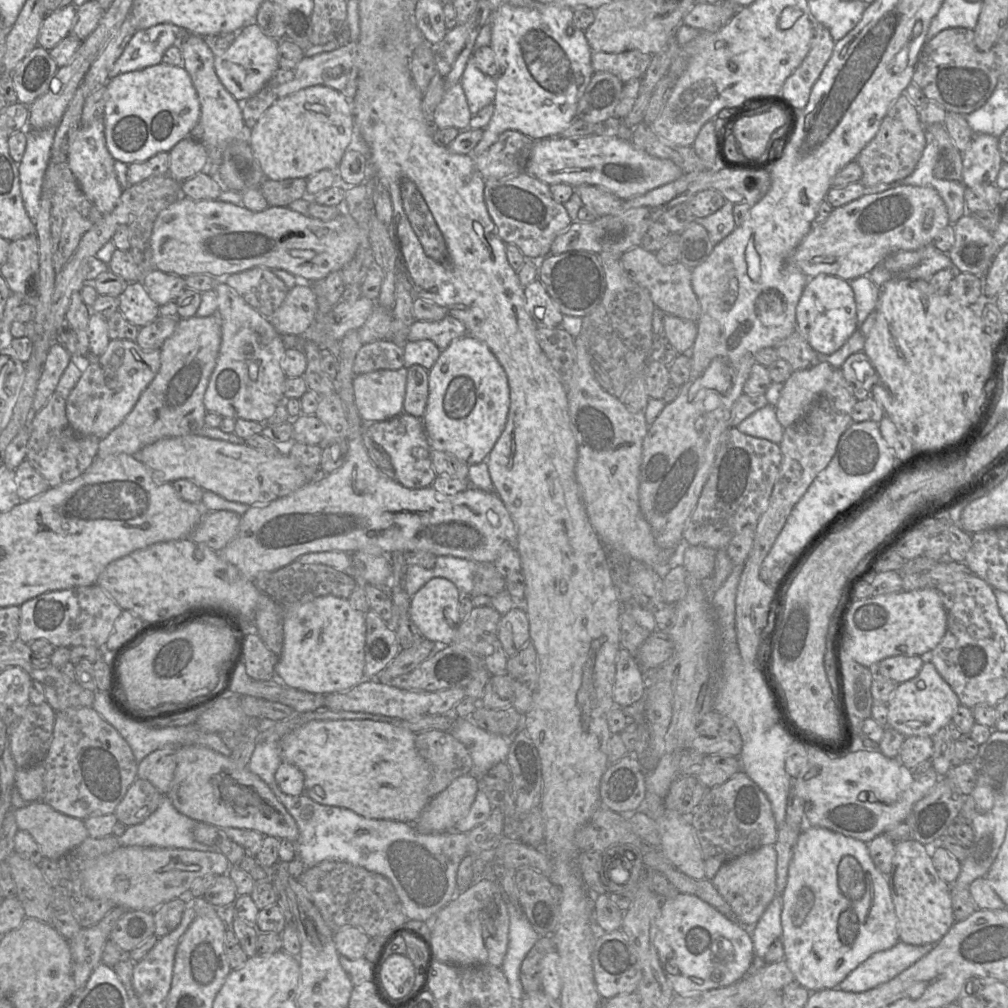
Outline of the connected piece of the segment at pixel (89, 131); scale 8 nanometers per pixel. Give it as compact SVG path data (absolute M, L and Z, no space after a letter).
M96 119L81 125L74 133L68 153L68 165L86 197L102 214L108 214L116 207L123 192L114 169L115 159L106 146L103 119Z

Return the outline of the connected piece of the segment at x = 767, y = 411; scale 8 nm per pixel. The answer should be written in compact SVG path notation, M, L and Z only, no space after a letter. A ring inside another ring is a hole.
M769 404L749 415L736 427L744 434L776 444L781 442L784 429L777 420L774 406Z

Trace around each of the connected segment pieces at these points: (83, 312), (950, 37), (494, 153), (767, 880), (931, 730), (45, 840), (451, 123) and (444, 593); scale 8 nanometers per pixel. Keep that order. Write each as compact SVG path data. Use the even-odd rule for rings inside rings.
M80 291L74 292L65 319L76 336L77 353L81 356L87 356L90 353L87 334L90 315L90 307L84 303Z
M948 28L927 41L912 77L926 98L943 106L946 112L969 115L982 107L999 81L996 54L990 49L980 51L974 40L974 30Z
M506 130L484 153L473 157L485 180L506 178L525 172L535 140L516 130Z
M768 844L727 861L712 878L713 885L744 927L753 927L776 896L776 868L777 853L774 845Z
M931 661L925 662L920 673L905 682L898 684L887 703L888 726L896 729L905 737L934 735L952 721L960 705L960 700L951 686L939 674Z
M42 801L12 809L19 830L28 832L38 844L44 858L57 861L89 837L84 821L64 815Z
M460 83L451 86L443 95L440 103L433 113L433 126L434 129L443 128L457 128L458 130L464 130L469 127L472 114L468 107L467 99Z
M437 577L431 579L410 599L410 617L420 634L427 640L440 645L454 642L460 626L459 607L462 594L448 579Z

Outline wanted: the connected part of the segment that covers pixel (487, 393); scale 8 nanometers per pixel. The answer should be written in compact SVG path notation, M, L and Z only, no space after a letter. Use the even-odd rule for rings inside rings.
M466 335L464 337L453 340L447 348L441 350L439 358L429 370L429 394L426 405L426 410L423 416L424 430L429 440L431 449L436 449L439 451L446 452L455 456L458 460L462 461L467 465L478 464L481 462L486 462L491 450L493 449L495 443L503 432L508 413L510 408L510 388L508 385L508 378L503 367L492 353L492 351L477 338Z

